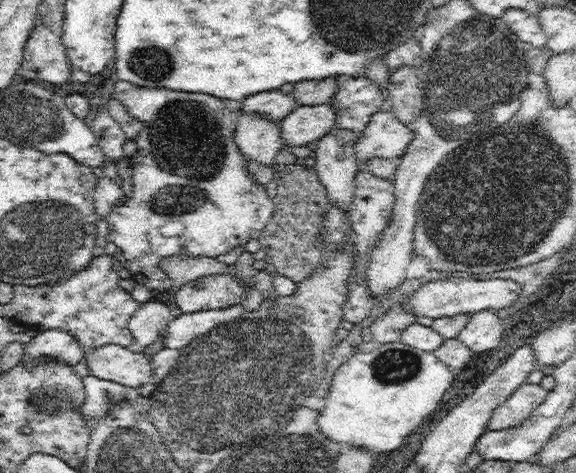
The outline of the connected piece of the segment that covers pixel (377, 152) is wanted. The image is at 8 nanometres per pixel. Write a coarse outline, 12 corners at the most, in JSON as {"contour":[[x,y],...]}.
{"contour":[[390,107],[371,115],[356,139],[361,170],[401,158],[413,138]]}

